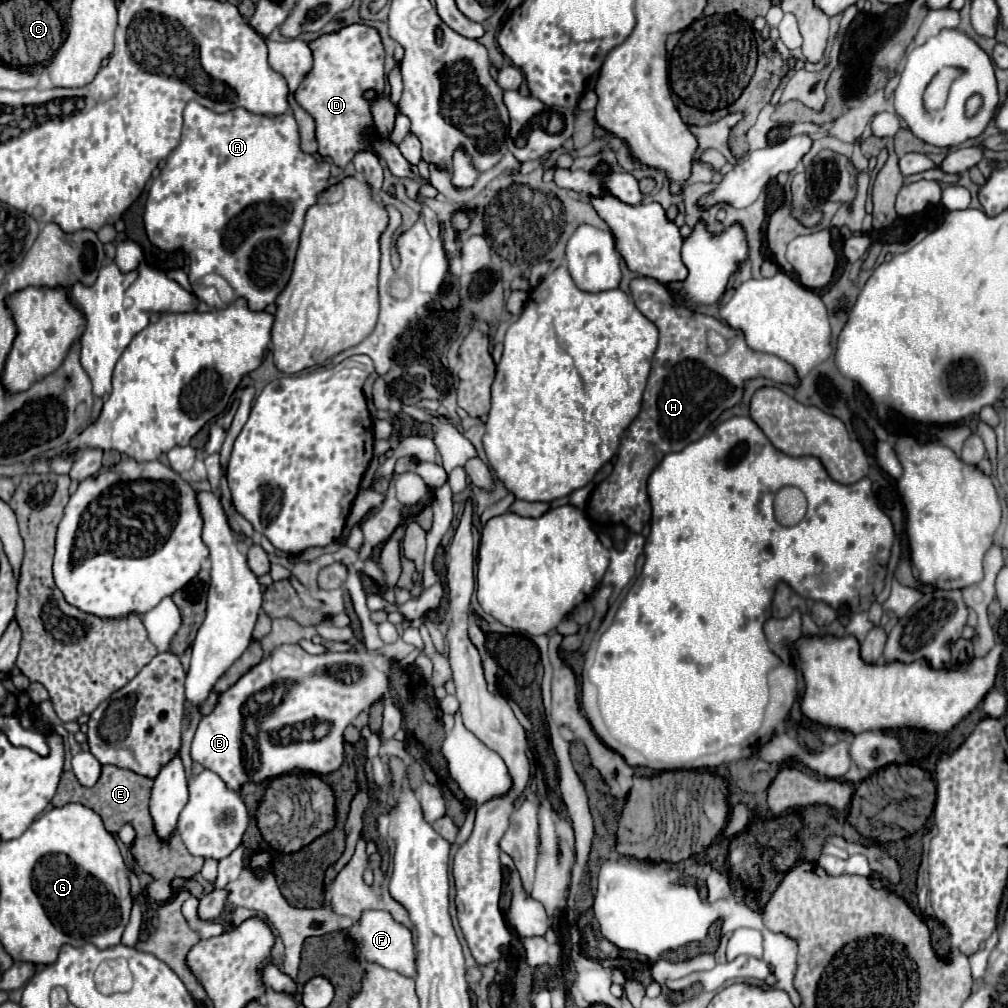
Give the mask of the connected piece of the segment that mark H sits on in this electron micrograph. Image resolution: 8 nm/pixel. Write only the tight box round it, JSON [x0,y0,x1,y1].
[587,278,799,534]

